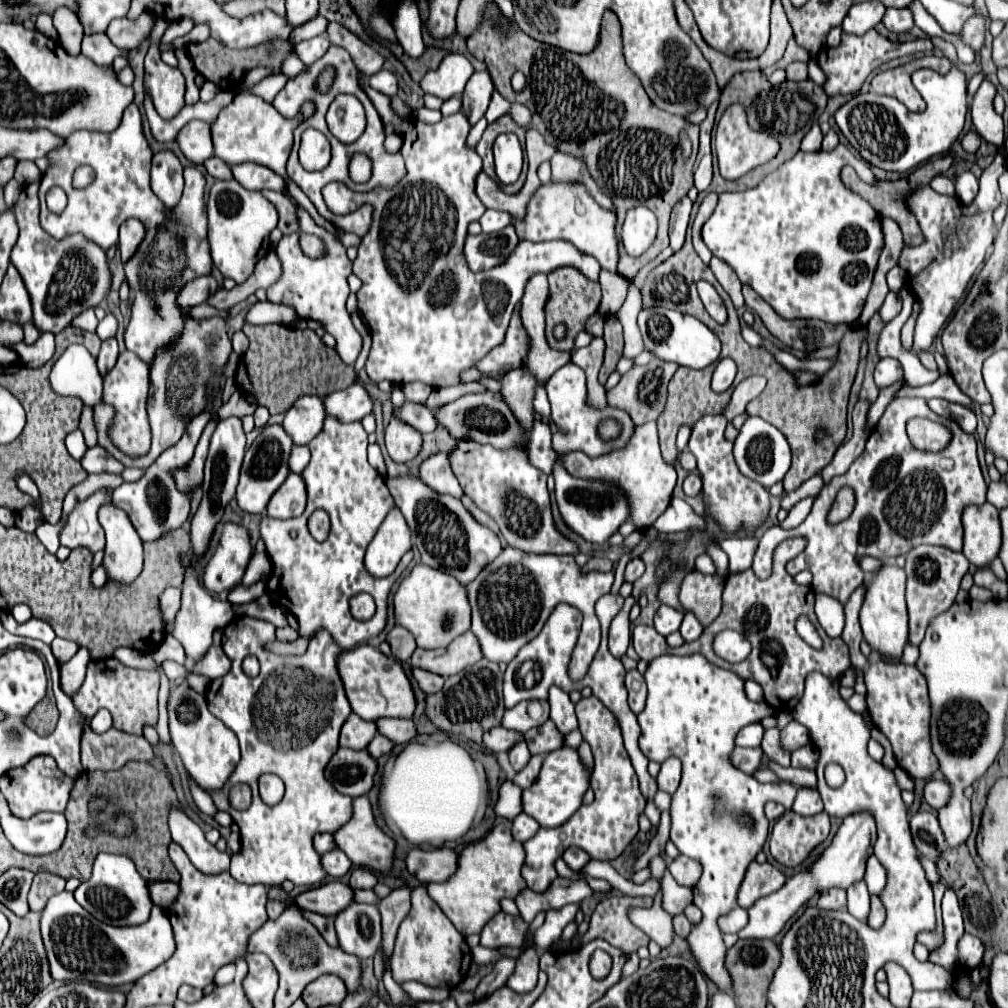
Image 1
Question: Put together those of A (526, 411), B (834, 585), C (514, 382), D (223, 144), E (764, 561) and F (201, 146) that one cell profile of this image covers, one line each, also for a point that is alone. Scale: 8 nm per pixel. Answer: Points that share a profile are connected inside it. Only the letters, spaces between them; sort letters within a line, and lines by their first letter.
A C
B E
D
F

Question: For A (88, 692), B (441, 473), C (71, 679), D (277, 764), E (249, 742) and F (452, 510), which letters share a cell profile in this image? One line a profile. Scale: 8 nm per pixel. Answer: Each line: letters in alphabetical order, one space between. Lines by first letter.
A
B
C
D E
F

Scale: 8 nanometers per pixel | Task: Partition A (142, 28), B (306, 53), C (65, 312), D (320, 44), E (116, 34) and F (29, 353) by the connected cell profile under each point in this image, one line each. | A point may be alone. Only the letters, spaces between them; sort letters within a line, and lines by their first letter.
A E
B D
C
F

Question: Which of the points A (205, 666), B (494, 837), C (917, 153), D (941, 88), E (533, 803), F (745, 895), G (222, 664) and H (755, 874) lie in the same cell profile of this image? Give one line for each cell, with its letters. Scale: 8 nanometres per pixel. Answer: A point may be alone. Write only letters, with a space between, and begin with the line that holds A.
A G
B
C D
E
F H

